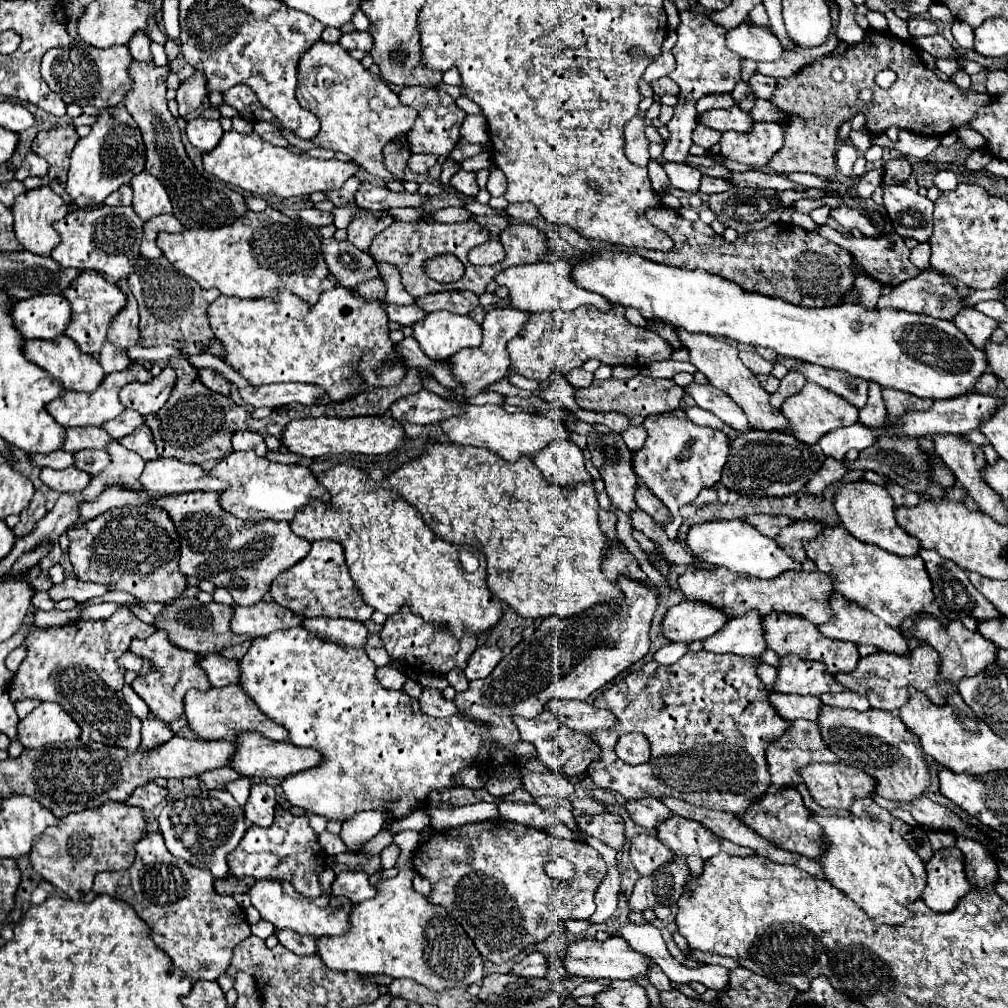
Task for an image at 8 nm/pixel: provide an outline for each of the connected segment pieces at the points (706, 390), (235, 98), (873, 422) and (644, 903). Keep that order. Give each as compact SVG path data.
M690 383L684 387L684 393L688 393L698 403L698 407L714 413L724 423L728 423L736 433L750 431L746 413L726 393L720 393L720 389L716 389L714 385Z
M234 85L232 89L228 89L228 93L224 93L224 101L236 107L240 117L244 117L246 121L254 117L254 121L274 121L276 123L276 117L258 101L256 93L246 85Z
M870 381L868 385L870 385L868 403L864 409L860 409L860 423L864 423L866 427L880 433L880 427L882 427L884 417L886 417L886 405L882 401L882 387L876 385L874 381Z
M674 855L670 863L660 865L660 869L656 869L652 875L640 877L636 881L628 907L634 911L644 911L656 907L658 903L674 905L688 877L690 877L690 869L686 859Z

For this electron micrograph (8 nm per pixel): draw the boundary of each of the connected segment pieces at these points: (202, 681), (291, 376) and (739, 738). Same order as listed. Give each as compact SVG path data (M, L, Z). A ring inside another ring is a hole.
M156 631L154 635L150 635L148 639L134 639L130 643L130 651L140 655L142 659L148 659L154 663L154 671L136 677L136 681L132 683L132 689L138 693L138 697L148 705L150 713L156 715L158 719L170 723L178 717L184 717L184 707L182 707L182 699L184 693L188 689L208 689L208 677L206 673L202 673L202 669L196 665L196 661L200 659L200 655L192 653L192 651L182 651L176 649L164 631Z
M340 285L324 291L312 307L286 289L270 291L268 295L256 299L220 295L212 305L208 305L208 321L214 337L226 351L222 361L236 369L250 385L282 381L310 383L322 387L334 403L340 403L348 397L364 393L370 387L388 389L398 385L408 373L408 367L400 361L394 343L388 337L388 315L384 313L384 303L368 305L366 301L354 301L352 291Z
M708 651L686 653L674 665L658 665L648 661L640 669L624 675L616 685L602 693L604 705L614 713L616 725L612 729L596 729L590 733L592 741L600 747L600 759L588 765L588 775L596 787L620 793L624 799L644 797L674 797L690 801L692 805L744 813L744 805L752 797L760 797L770 787L768 763L764 757L764 745L784 733L788 721L782 719L768 701L768 689L756 673L758 661L752 657L728 657ZM638 731L650 743L650 761L642 765L628 765L614 753L616 741L624 733Z

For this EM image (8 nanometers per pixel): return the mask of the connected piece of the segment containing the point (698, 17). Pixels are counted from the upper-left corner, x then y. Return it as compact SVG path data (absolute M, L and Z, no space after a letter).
M690 9L680 13L680 25L676 33L678 43L672 49L676 57L676 69L670 73L670 79L674 79L680 85L680 93L678 103L674 105L674 117L666 125L670 129L670 141L664 147L666 161L684 161L688 149L692 147L692 131L696 127L696 101L708 93L730 93L734 85L740 81L740 57L736 57L736 53L732 53L726 47L726 29L722 25L714 23L708 15Z

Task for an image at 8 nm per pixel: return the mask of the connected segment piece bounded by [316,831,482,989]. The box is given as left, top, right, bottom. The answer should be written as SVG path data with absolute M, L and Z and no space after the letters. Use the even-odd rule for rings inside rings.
M402 831L394 835L394 843L400 849L398 867L400 873L392 879L378 879L376 895L374 899L362 901L352 907L350 911L350 929L344 935L332 935L332 937L320 937L316 941L318 955L322 957L324 965L334 971L356 971L364 975L392 975L396 977L408 977L418 981L420 985L426 985L428 989L446 989L446 987L468 987L472 983L482 981L482 955L478 953L474 941L466 935L466 931L454 923L446 909L442 905L434 905L428 901L428 897L420 895L412 887L414 869L412 869L412 853L418 847L418 839L422 837L422 831Z

